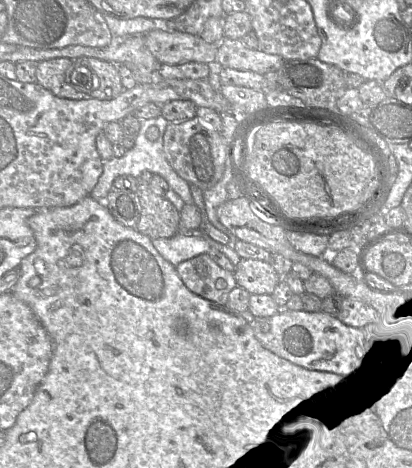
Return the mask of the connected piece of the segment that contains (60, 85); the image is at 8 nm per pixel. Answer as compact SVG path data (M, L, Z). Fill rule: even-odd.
M55 58L49 60L43 60L38 62L36 70L36 83L45 88L46 90L53 93L55 96L71 100L82 100L82 99L91 99L88 93L81 92L76 90L75 85L68 85L65 82L66 71L72 65L74 69L74 64L76 60L70 58Z

